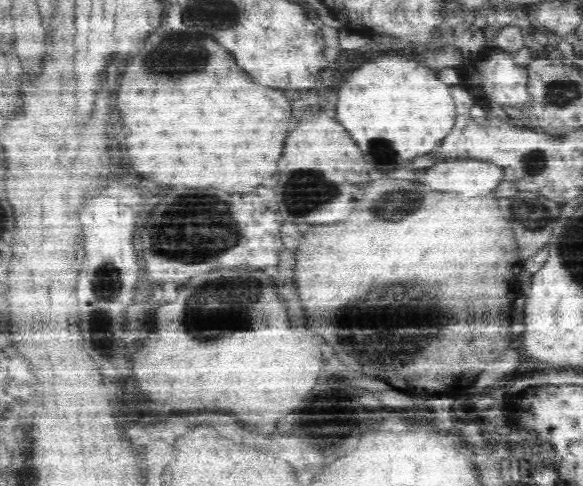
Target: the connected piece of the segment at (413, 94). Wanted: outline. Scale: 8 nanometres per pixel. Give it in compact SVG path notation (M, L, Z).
M389 54L361 64L345 76L337 98L337 118L357 140L365 160L373 168L389 172L407 160L437 150L457 116L451 88L409 56Z

